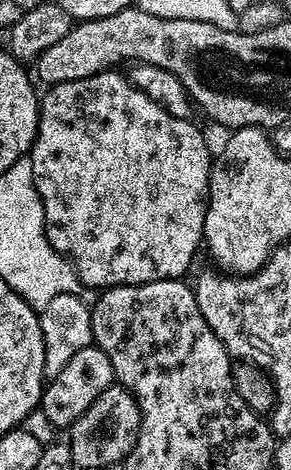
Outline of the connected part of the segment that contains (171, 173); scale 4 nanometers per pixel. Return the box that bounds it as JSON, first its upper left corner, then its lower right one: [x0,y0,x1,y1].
[29,70,212,289]

